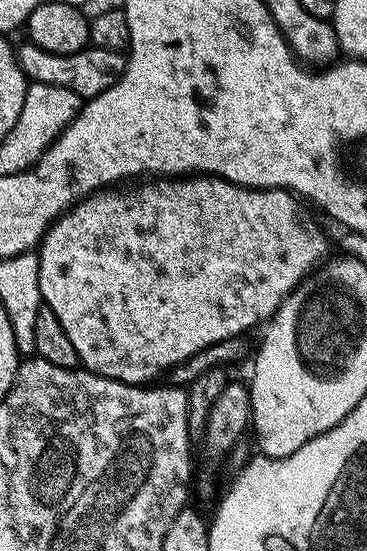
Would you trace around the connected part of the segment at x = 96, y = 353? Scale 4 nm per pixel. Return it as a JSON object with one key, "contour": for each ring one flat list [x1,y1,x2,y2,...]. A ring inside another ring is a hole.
{"contour":[[198,173,190,177,159,177,154,181,143,181,140,187,135,187,132,191,119,191,123,189,104,189,102,191,95,192,94,195,88,195,86,199,76,203,75,206,70,207,66,213,60,215,54,223,51,224,51,228,47,230,43,235,43,241,37,248,37,254,39,256,39,288,41,289,41,297,43,303,49,309,53,309,53,313,57,313,57,321,61,321,61,329,65,329,65,333,69,337,70,343,73,344,73,349,77,349,77,357,80,364,86,370,92,371,95,375,104,375,110,379,116,379,122,383,134,383,136,385,147,385,155,379,158,375,163,375,170,372,172,369,179,366,179,364,185,362,189,357,193,357,197,353,201,353,206,347,217,345,218,342,225,341,227,338,237,338,247,333,250,327,255,327,266,324,270,320,271,316,275,314,275,310,285,301,285,297,294,287,299,286,316,267,320,266,328,258,329,252,327,252,327,235,314,223,313,220,303,220,303,215,299,212,299,206,301,206,300,200,296,196,292,195,290,191,282,189,264,189,262,187,242,187,236,183,230,183,227,179,221,179,217,175,200,175]]}

